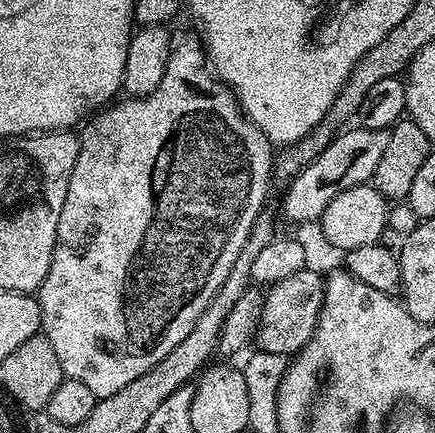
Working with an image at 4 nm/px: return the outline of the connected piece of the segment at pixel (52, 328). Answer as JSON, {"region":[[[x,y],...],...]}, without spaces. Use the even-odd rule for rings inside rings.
{"region":[[[197,36],[186,37],[171,48],[164,79],[160,79],[154,91],[147,97],[125,100],[107,104],[85,122],[86,130],[80,133],[78,143],[76,167],[72,167],[72,179],[68,179],[64,211],[60,211],[60,223],[56,227],[52,263],[36,294],[42,316],[41,332],[48,343],[52,343],[52,351],[56,351],[56,359],[60,359],[63,374],[69,380],[84,383],[96,399],[116,395],[120,387],[128,387],[128,383],[140,379],[144,371],[156,367],[156,363],[160,363],[160,359],[164,359],[164,355],[168,355],[168,351],[172,351],[172,347],[176,347],[176,343],[180,343],[180,339],[187,337],[192,327],[196,327],[196,319],[200,319],[204,307],[208,307],[216,291],[220,291],[224,279],[228,279],[228,271],[232,271],[255,219],[263,212],[262,204],[270,189],[270,173],[272,177],[276,169],[272,142],[247,119],[234,97],[234,90],[229,85],[223,85],[212,72],[206,50]]]}

